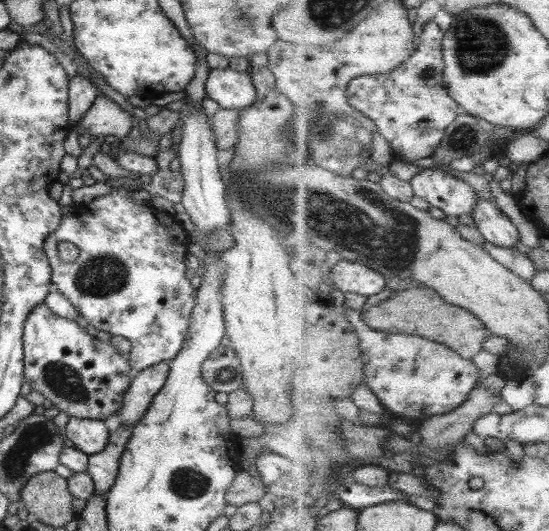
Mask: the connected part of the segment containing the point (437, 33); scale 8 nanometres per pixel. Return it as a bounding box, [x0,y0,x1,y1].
[347,21,465,162]

